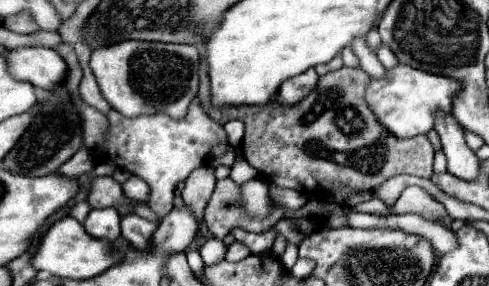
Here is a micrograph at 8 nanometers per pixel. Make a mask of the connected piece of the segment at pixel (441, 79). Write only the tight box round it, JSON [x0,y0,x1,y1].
[366,64,460,138]

